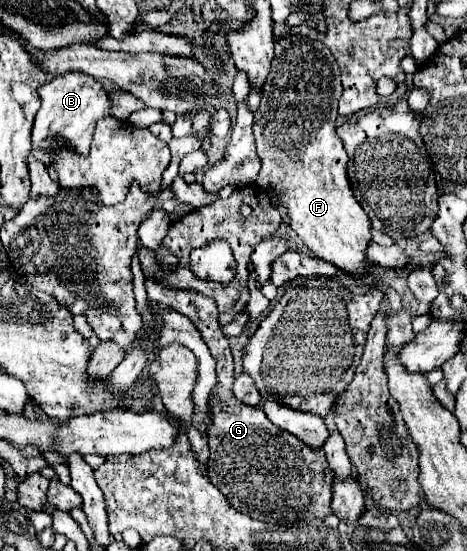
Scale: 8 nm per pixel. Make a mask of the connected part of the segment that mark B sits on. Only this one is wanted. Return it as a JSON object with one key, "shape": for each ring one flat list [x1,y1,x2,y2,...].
{"shape":[[74,71,74,73,64,73,54,77,52,81,44,83,38,89,38,95,42,99,42,105,36,113,36,121,34,121,34,129,32,129,32,155,42,161,44,165,50,163,50,155,42,153,42,149,46,147,46,139,54,133,60,139,64,139,68,145,72,145,78,153,86,155,90,149,90,141,94,135,94,127,100,119,110,115,110,93,104,89,104,85,100,81,96,81,92,75]]}

